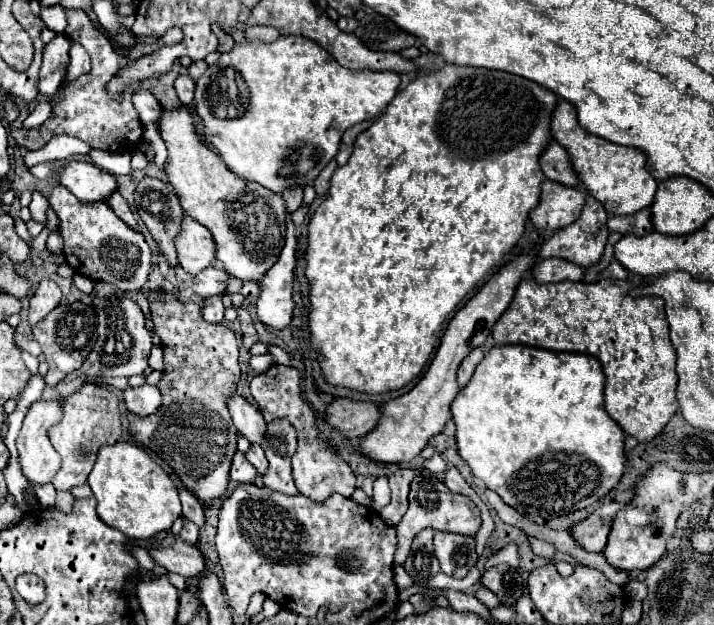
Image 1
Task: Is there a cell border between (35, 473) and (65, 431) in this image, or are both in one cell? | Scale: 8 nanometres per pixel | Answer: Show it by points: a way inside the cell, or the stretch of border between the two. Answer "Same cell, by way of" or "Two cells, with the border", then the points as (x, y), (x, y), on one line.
Two cells, with the border (52, 482), (54, 476), (59, 472), (61, 456), (54, 448), (49, 433), (54, 426), (57, 426), (62, 421), (63, 407), (67, 403), (67, 397)

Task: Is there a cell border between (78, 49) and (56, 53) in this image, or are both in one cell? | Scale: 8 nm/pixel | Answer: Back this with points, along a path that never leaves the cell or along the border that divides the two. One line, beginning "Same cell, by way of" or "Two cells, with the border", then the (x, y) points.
Two cells, with the border (49, 99), (57, 94), (57, 91), (61, 88), (61, 85), (65, 81), (68, 66), (71, 60), (69, 53), (71, 43)

